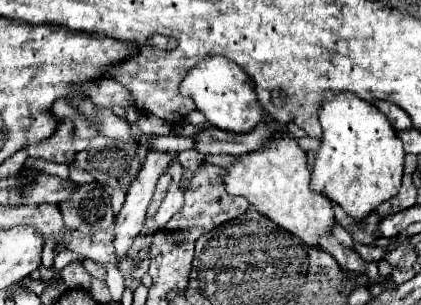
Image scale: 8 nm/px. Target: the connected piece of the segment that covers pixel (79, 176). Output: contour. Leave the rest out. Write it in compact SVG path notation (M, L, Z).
M69 166L69 180L71 182L75 182L75 184L87 184L87 182L91 182L93 178L91 178L91 174L89 172L85 172L85 170L79 170L77 166Z

